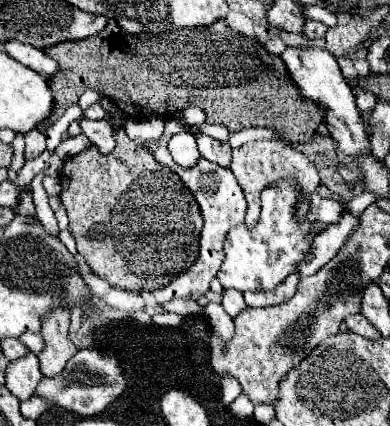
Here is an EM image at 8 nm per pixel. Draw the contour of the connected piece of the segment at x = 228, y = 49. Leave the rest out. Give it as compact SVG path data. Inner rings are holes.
M110 20L100 34L76 42L58 42L44 52L58 62L58 72L48 78L54 106L48 122L38 128L40 132L46 132L50 122L76 104L88 88L112 98L126 118L170 118L188 106L198 106L206 112L208 124L224 124L230 132L250 126L270 128L294 144L310 142L326 116L318 102L302 96L280 56L270 54L256 38L234 32L224 20L204 28L158 34L126 34L116 20Z

